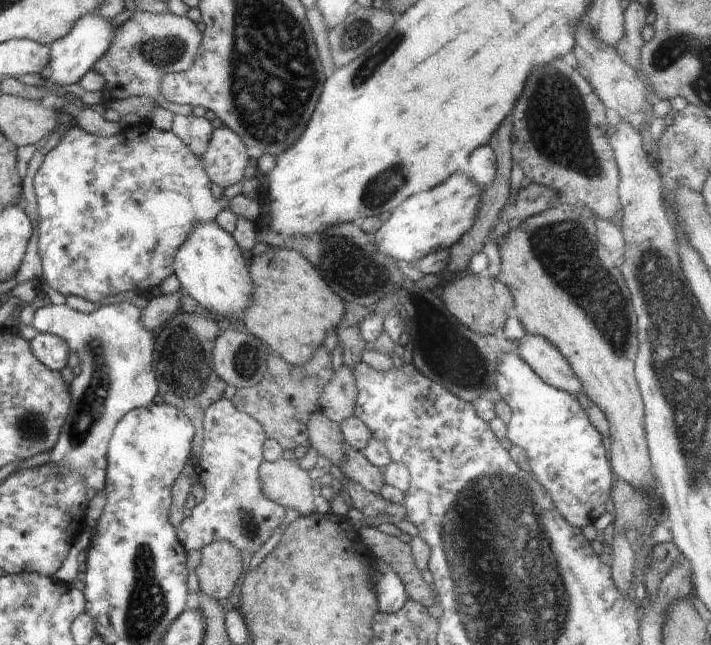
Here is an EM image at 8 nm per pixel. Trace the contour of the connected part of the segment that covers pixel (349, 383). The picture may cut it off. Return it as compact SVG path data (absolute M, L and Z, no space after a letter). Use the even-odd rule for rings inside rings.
M348 365L333 369L334 374L327 382L324 392L318 400L319 409L330 420L341 423L344 419L354 414L356 394L356 382L353 372Z

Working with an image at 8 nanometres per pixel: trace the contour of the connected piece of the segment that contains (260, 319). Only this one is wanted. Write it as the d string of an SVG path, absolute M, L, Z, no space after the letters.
M260 247L248 256L255 303L247 310L241 326L265 342L290 366L312 360L329 332L336 330L346 312L345 302L326 284L313 264L292 247Z

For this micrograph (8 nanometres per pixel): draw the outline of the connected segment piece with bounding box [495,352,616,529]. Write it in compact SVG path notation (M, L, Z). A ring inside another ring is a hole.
M515 352L502 354L496 368L498 368L495 377L496 389L512 410L510 420L505 424L506 437L513 445L526 452L526 460L536 482L552 498L554 508L562 514L565 522L579 529L592 524L606 512L606 502L610 500L616 477L604 449L604 439L589 421L588 412L582 408L575 395L546 384Z

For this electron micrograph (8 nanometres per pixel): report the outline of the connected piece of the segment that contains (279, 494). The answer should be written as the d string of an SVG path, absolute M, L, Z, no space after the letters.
M283 457L276 460L276 462L263 460L260 465L259 475L262 483L262 494L266 498L270 498L272 502L277 502L280 506L286 508L292 508L292 510L296 510L296 512L300 512L304 516L314 513L321 507L312 496L312 480L308 475L308 471L300 468L296 461L286 460Z

